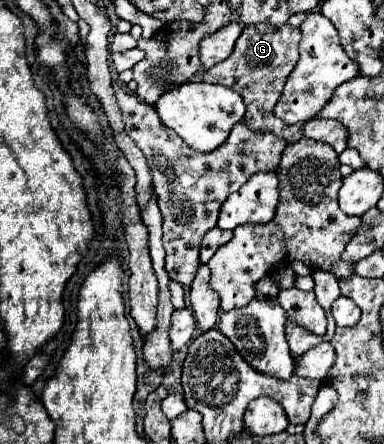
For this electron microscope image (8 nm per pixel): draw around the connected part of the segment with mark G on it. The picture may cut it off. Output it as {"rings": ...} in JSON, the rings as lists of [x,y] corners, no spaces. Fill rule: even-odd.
{"rings":[[[256,23],[256,25],[246,25],[242,35],[238,37],[234,51],[228,59],[216,63],[214,67],[206,69],[202,73],[202,79],[206,83],[218,83],[224,87],[230,87],[238,91],[246,105],[246,125],[254,131],[274,131],[274,135],[282,135],[288,139],[288,143],[300,141],[302,137],[312,137],[316,141],[328,143],[334,147],[336,153],[346,149],[348,141],[348,131],[342,123],[336,119],[312,119],[306,123],[296,123],[294,127],[284,125],[282,119],[274,115],[274,105],[280,99],[280,93],[284,89],[284,83],[288,75],[292,73],[294,65],[298,63],[298,43],[300,43],[300,29],[286,25],[274,27],[270,23]]]}

